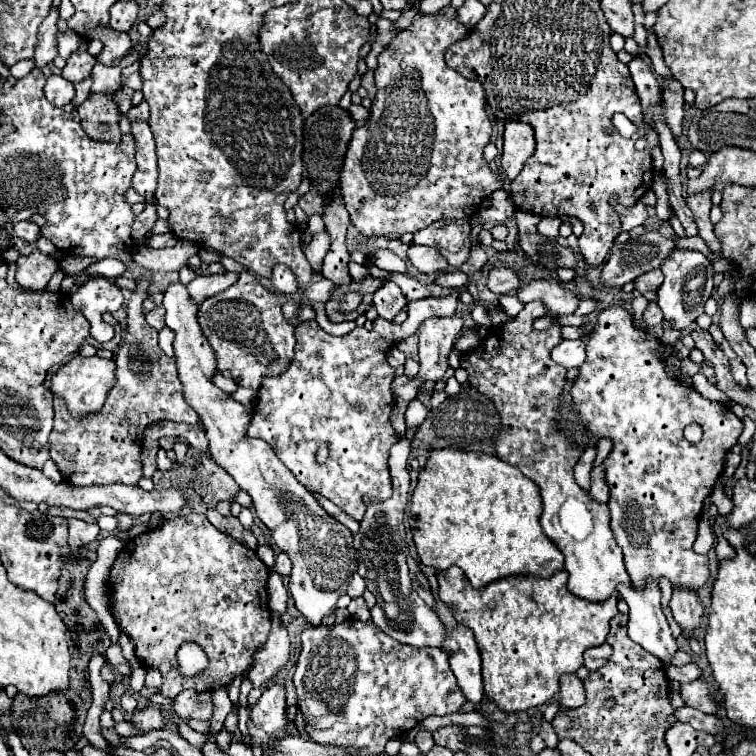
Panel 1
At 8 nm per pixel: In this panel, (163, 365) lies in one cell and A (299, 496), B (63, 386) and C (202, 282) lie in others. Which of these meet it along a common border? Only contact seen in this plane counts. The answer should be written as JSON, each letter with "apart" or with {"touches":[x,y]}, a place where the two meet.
{"A":{"touches":[183,391]},"B":{"touches":[103,403]},"C":"apart"}

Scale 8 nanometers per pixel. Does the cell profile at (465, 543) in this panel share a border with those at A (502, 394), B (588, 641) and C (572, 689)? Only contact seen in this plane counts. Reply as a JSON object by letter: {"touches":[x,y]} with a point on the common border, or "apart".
{"A":{"touches":[541,502]},"B":{"touches":[499,579]},"C":"apart"}

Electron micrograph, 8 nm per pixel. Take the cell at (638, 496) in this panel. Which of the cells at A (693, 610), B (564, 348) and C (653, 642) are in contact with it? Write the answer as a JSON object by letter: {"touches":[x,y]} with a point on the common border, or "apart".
{"A":{"touches":[685,588]},"B":{"touches":[585,352]},"C":{"touches":[645,585]}}

